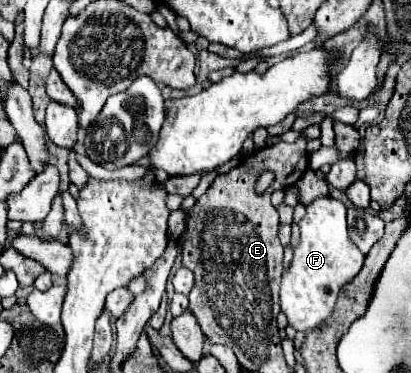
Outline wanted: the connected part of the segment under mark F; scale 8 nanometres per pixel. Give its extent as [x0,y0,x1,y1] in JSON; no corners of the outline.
[281,196,363,334]

